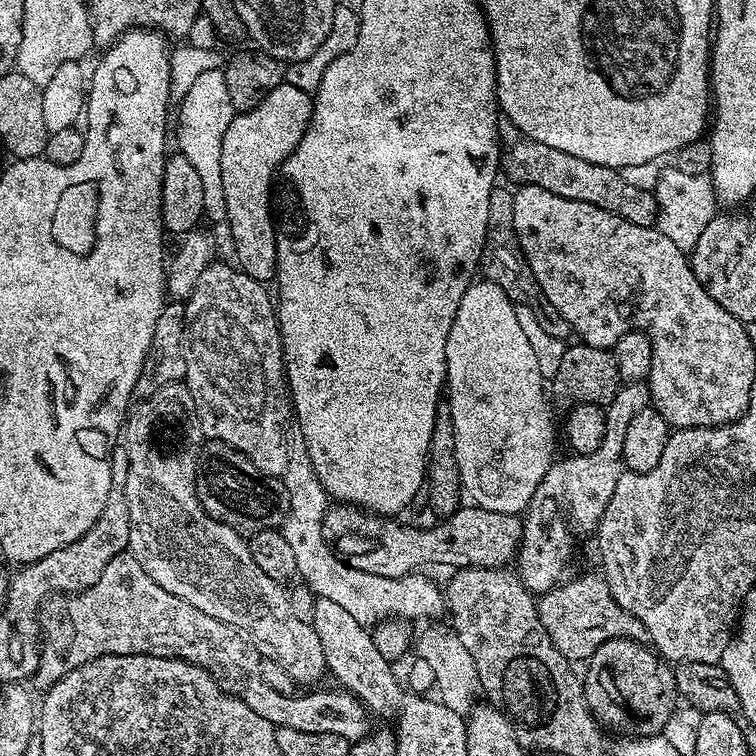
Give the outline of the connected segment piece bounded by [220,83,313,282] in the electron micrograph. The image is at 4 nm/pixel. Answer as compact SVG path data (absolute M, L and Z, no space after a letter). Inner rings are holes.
M283 83L254 110L237 112L230 126L226 126L226 138L222 138L222 194L226 198L226 229L232 235L232 248L236 251L235 263L250 278L268 282L276 275L278 246L276 245L276 221L274 219L274 181L286 158L302 142L302 134L308 132L312 120L313 97L306 90Z

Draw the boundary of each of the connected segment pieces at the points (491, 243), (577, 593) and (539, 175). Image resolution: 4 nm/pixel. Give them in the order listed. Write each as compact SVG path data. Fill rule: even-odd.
M493 187L490 194L490 214L484 225L484 248L478 254L478 268L483 279L494 282L508 297L513 304L526 306L538 320L538 325L546 330L552 337L567 341L573 335L570 322L550 306L542 286L538 286L538 278L534 278L534 270L524 257L522 246L518 242L518 234L514 230L514 198L509 189Z
M588 572L585 576L576 576L572 581L561 582L549 592L539 597L540 621L546 626L552 644L570 662L587 661L602 642L607 640L637 640L648 644L648 631L634 614L622 610L610 594L610 586L603 575ZM569 583L569 584L568 584Z
M527 138L517 141L517 144L503 149L499 162L499 167L504 168L505 174L513 180L513 185L542 186L542 190L550 190L550 194L558 198L590 202L590 206L598 206L618 214L618 218L626 218L626 222L634 222L634 226L651 228L655 225L656 200L653 190L642 190L642 186L626 182L619 168L598 166L594 162L586 162L586 158L574 158L574 154L554 150L554 146L542 146L542 142Z

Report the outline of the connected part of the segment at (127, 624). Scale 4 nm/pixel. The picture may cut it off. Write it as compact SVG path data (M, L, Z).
M125 550L120 555L115 556L110 562L110 566L106 566L106 570L102 570L102 578L98 578L98 582L94 582L94 586L83 588L80 592L71 594L52 594L45 599L39 613L40 621L40 661L36 667L34 682L40 687L40 690L47 690L54 682L58 682L66 674L70 674L70 670L74 670L78 666L82 666L86 662L90 662L94 658L102 658L103 656L172 656L176 660L185 660L191 664L197 664L207 670L214 679L220 683L223 691L229 692L231 696L236 696L242 702L246 702L246 706L250 706L250 710L254 710L254 714L259 714L262 718L266 718L266 722L275 724L277 728L289 728L290 730L306 730L306 734L338 734L346 737L350 742L365 739L373 731L373 717L370 715L363 702L353 696L347 690L337 690L338 692L312 692L316 690L308 690L301 700L295 695L287 696L286 694L278 694L273 686L266 682L263 677L262 657L248 637L244 635L240 629L230 626L226 622L222 622L218 618L210 618L210 614L202 614L202 610L198 610L194 606L190 606L190 602L186 602L182 598L178 598L174 594L170 594L170 590L162 590L162 586L158 586L158 582L154 582L154 578L150 578L146 574L146 570L142 570L142 566L133 558L131 551Z

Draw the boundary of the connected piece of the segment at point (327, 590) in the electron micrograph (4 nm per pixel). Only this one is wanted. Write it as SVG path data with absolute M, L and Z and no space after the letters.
M293 423L286 438L287 446L287 464L286 470L281 476L283 485L286 486L287 493L290 494L290 510L284 523L281 524L280 531L286 542L293 548L296 573L299 579L313 591L315 597L327 598L330 602L337 603L344 607L345 611L353 615L360 625L372 628L387 619L426 618L425 620L437 617L439 611L444 608L444 596L437 586L425 575L425 573L412 573L403 576L400 579L384 578L382 575L374 575L364 570L356 570L349 564L346 564L336 552L325 542L325 536L322 534L322 518L325 516L325 510L328 507L328 493L324 486L318 481L318 476L314 472L313 464L310 462L309 450L306 449L305 436L302 434L300 424Z

